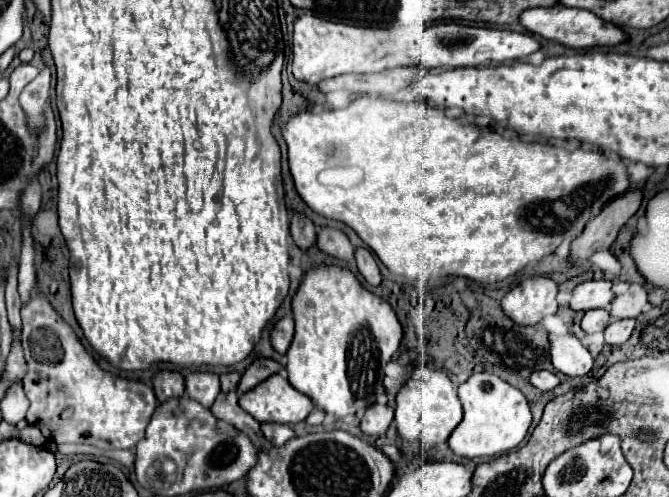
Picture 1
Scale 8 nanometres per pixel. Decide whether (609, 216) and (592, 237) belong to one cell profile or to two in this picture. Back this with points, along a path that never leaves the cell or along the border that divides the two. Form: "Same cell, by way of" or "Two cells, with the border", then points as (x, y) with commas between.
Same cell, by way of (603, 229)

